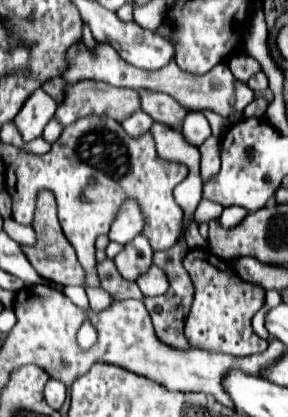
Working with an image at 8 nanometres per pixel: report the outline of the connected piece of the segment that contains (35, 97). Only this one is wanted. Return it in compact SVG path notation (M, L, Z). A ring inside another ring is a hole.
M36 89L24 103L24 107L20 109L20 113L16 115L16 125L22 133L24 141L32 141L36 137L42 135L46 123L54 117L54 109L56 109L56 101L44 93L42 89Z

